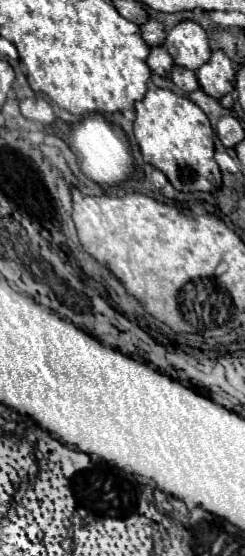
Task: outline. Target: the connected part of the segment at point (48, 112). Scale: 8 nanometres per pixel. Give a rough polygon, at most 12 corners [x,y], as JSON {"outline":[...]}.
{"outline":[[42,96],[22,100],[24,118],[52,124],[52,106]]}

